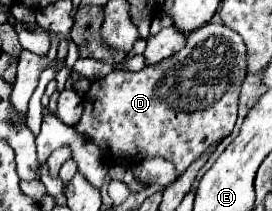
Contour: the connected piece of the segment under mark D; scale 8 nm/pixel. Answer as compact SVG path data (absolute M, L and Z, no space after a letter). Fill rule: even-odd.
M205 24L197 30L193 30L189 36L187 36L187 46L179 52L175 52L171 58L165 58L161 60L159 64L153 64L153 66L145 66L141 72L129 72L129 70L113 70L111 74L107 74L105 78L99 78L91 84L89 92L83 96L83 116L81 120L73 126L75 134L83 136L85 140L93 142L101 152L103 156L111 162L111 164L119 164L119 166L133 166L141 160L151 160L151 158L165 158L167 162L171 162L177 170L177 174L181 176L209 146L217 146L223 138L227 138L235 126L235 120L237 120L237 100L239 100L239 92L241 92L241 84L245 80L245 44L241 40L241 36L237 32L233 32L231 28L223 26L223 24Z

